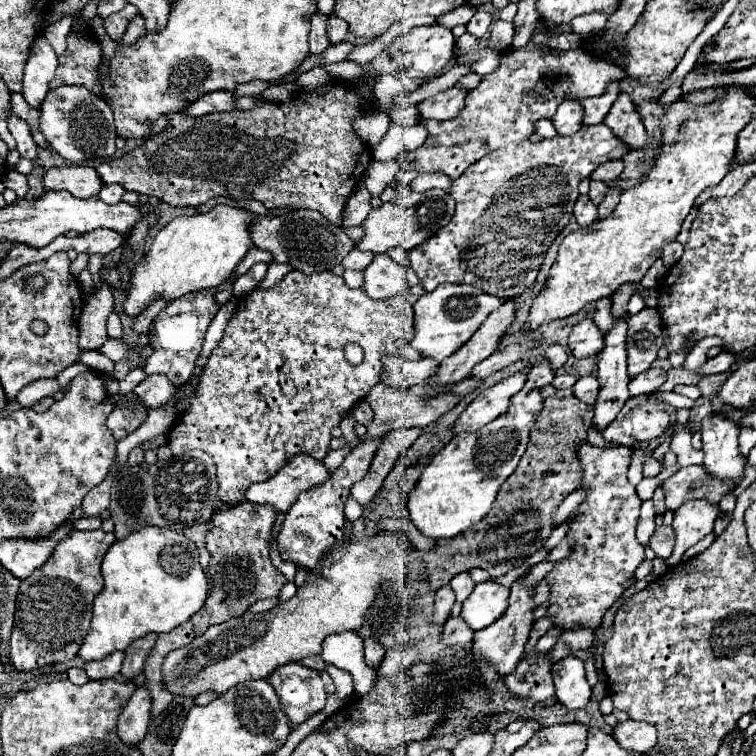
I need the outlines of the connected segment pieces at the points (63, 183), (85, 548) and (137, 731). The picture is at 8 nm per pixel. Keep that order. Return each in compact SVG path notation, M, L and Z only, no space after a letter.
M92 166L52 168L44 176L44 188L68 190L78 198L92 198L92 196L98 196L102 188L102 178Z
M74 530L66 540L60 540L52 556L22 582L10 638L10 662L16 670L36 670L76 658L90 628L92 600L104 586L100 562L114 542L116 536L112 532Z
M138 686L118 718L118 734L126 744L136 744L148 730L152 720L152 696L144 686Z

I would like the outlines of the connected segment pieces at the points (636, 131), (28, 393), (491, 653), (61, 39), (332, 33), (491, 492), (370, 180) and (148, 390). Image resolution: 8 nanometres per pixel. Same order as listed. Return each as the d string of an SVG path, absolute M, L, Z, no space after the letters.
M622 92L616 102L612 104L608 116L604 118L604 124L614 132L616 138L620 138L630 150L640 150L646 144L646 130L644 124L632 104L632 100Z
M38 380L38 382L32 382L32 384L28 384L26 388L22 388L18 392L18 404L20 406L32 406L40 398L52 396L58 390L60 390L60 386L58 386L56 380Z
M514 582L512 588L510 588L510 598L508 598L506 612L494 624L490 624L490 628L478 630L474 634L470 656L474 656L474 658L478 658L478 660L482 660L482 662L486 662L490 666L494 666L500 676L508 676L508 674L514 672L516 664L522 658L528 634L532 630L532 624L534 624L534 618L532 618L534 604L530 600L530 592L532 592L532 586L524 586L520 582Z
M68 16L46 28L46 40L52 44L52 48L58 56L62 56L66 50L66 36L68 36L70 28L72 28L72 18L68 18Z
M338 18L328 20L326 34L328 34L330 44L340 44L346 38L346 32L348 32L348 24L344 20L338 20Z
M550 360L534 364L522 392L514 394L508 412L486 424L476 432L462 432L454 436L426 466L416 488L410 494L410 516L414 526L428 538L452 538L470 526L478 524L492 508L500 484L516 470L534 418L542 410L542 396L538 390L554 380Z
M388 160L388 162L372 162L370 168L366 170L364 184L370 190L372 196L380 196L382 190L396 178L400 170L398 160Z
M152 374L152 376L146 376L134 388L134 392L148 408L158 408L162 402L168 402L174 396L176 388L170 384L170 380L164 374Z

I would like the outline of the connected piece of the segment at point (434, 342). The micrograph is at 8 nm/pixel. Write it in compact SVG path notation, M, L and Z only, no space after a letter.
M440 284L436 290L426 292L414 304L414 338L412 348L422 356L430 356L436 362L452 356L470 336L482 326L482 322L502 306L502 298L490 296L468 284Z

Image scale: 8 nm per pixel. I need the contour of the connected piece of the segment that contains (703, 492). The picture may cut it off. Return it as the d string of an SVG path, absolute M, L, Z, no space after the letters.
M686 466L666 478L662 490L666 496L666 506L670 510L676 510L680 504L694 498L718 504L720 498L732 488L722 488L722 484L714 484L714 480L706 476L706 470L702 466Z

